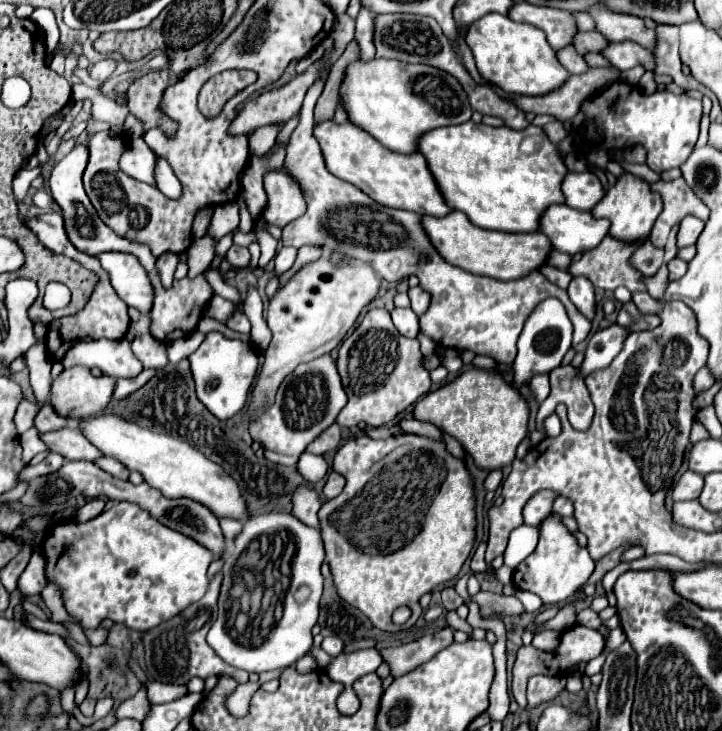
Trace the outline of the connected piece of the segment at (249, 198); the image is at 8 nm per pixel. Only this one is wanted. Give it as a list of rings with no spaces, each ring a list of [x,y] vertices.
[[[280,147],[268,159],[252,155],[244,171],[240,173],[240,195],[244,197],[252,217],[258,217],[266,207],[266,193],[262,189],[262,175],[268,169],[278,169],[284,163],[286,151]]]

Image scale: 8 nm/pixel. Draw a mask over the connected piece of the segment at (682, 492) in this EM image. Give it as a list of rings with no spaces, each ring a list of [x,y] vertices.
[[[686,471],[682,479],[672,487],[672,497],[674,501],[688,501],[688,499],[698,499],[700,489],[704,487],[704,477],[700,473]]]

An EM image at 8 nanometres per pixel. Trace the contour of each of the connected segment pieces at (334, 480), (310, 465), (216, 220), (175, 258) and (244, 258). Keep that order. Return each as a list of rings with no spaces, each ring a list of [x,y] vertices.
[[[330,471],[328,481],[326,481],[324,489],[322,489],[322,495],[326,499],[334,499],[334,497],[338,497],[342,493],[342,489],[344,489],[344,477],[340,473],[336,473],[336,471]]]
[[[302,453],[300,461],[298,461],[298,471],[300,475],[310,481],[310,483],[318,483],[326,471],[328,471],[328,465],[324,461],[324,457],[320,455],[312,455],[312,453]]]
[[[236,201],[226,202],[216,205],[214,213],[208,225],[208,233],[214,243],[220,241],[220,237],[224,237],[226,233],[230,233],[232,229],[236,229],[239,225],[239,206]]]
[[[164,253],[158,259],[158,269],[160,269],[160,277],[162,277],[164,287],[170,287],[172,285],[172,279],[174,279],[174,271],[176,271],[178,261],[180,261],[180,255],[178,253]]]
[[[232,245],[226,253],[226,259],[232,263],[232,267],[236,269],[244,269],[248,267],[250,263],[250,251],[246,247],[238,247],[238,245]]]

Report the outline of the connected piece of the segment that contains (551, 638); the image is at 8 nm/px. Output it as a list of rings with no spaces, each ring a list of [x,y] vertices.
[[[540,631],[540,633],[534,635],[532,645],[536,649],[546,651],[546,649],[554,649],[554,645],[558,645],[558,639],[560,639],[560,633],[558,631]]]

